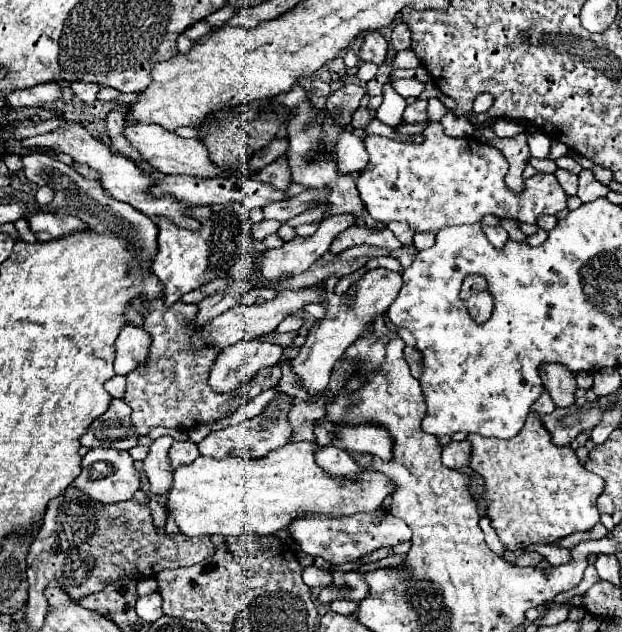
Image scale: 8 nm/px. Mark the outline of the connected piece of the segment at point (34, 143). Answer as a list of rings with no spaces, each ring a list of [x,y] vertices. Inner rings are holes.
[[[64,120],[64,124],[62,124],[58,130],[50,132],[50,134],[42,134],[42,136],[28,138],[28,140],[24,140],[24,146],[26,146],[26,148],[34,148],[34,150],[36,150],[36,148],[50,148],[50,150],[54,150],[54,152],[62,152],[62,154],[72,156],[76,162],[88,164],[90,168],[94,168],[96,172],[100,172],[100,182],[104,184],[104,188],[110,192],[112,198],[116,198],[116,200],[120,200],[120,202],[128,202],[130,206],[134,206],[136,210],[144,212],[144,214],[150,216],[152,220],[158,218],[158,216],[164,216],[164,218],[172,220],[174,224],[184,226],[184,228],[190,228],[190,230],[196,230],[196,228],[200,226],[194,218],[190,218],[190,216],[184,214],[184,212],[188,210],[186,204],[178,202],[178,200],[172,198],[172,196],[162,196],[162,198],[152,196],[152,194],[150,194],[150,188],[152,188],[152,184],[154,184],[156,180],[154,180],[152,176],[144,176],[144,174],[140,172],[140,168],[138,168],[134,162],[130,162],[130,160],[126,160],[126,158],[122,158],[122,156],[114,156],[106,144],[102,144],[102,142],[96,140],[96,138],[92,138],[92,136],[86,132],[86,128],[84,128],[82,124],[78,124],[78,122]]]

